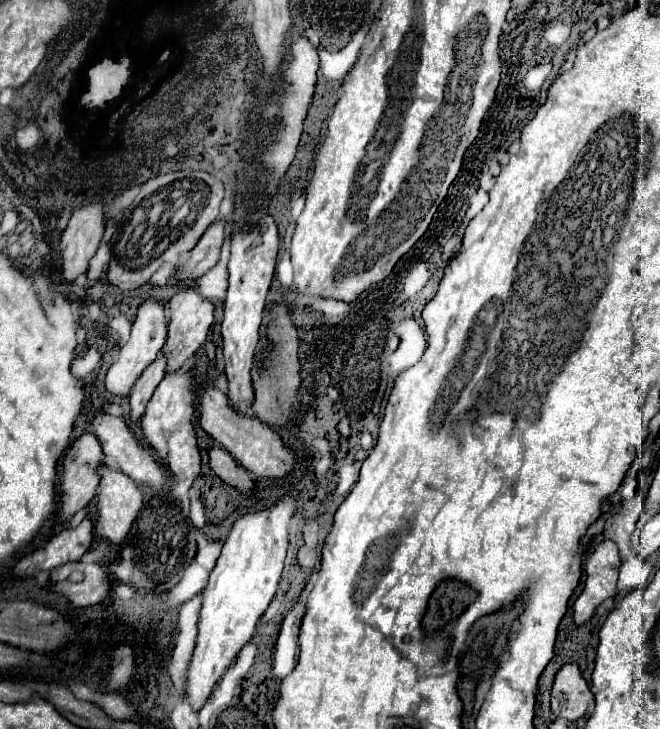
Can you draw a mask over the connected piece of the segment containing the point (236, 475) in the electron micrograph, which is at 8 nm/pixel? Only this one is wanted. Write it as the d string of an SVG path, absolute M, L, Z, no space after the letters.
M224 448L210 450L210 466L224 482L240 488L242 492L248 492L252 488L250 476L244 472L244 468L238 466L238 462Z

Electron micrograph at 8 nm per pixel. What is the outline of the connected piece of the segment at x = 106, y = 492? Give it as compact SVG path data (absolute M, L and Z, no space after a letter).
M104 466L104 468L100 468L100 474L102 474L102 482L100 482L98 492L96 492L98 502L96 502L96 514L94 514L96 528L98 528L102 538L110 540L112 544L122 546L128 540L128 534L130 534L136 518L144 510L142 492L140 492L138 484L122 472L116 472L116 470Z

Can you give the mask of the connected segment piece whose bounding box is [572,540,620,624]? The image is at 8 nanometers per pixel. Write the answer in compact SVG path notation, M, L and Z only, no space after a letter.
M604 540L596 546L594 554L586 560L586 582L582 594L576 598L574 622L584 624L606 598L616 594L620 556L618 546L612 540Z

